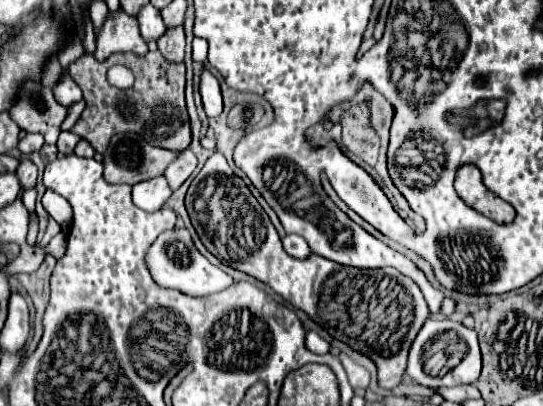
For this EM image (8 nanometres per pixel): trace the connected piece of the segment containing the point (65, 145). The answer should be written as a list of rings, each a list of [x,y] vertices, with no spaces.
[[[63,131],[63,133],[59,135],[59,139],[57,139],[57,149],[59,149],[59,153],[63,153],[63,155],[73,153],[73,149],[75,149],[75,145],[77,145],[79,139],[81,139],[81,137],[77,137],[75,133],[71,135],[69,131]]]

